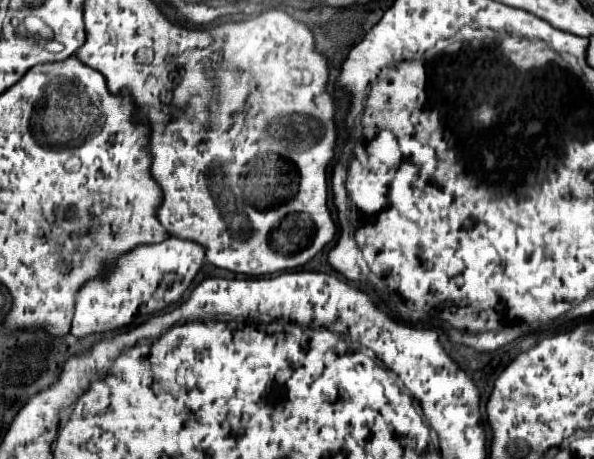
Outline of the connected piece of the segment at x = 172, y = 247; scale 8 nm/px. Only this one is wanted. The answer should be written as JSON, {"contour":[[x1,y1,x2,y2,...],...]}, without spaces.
{"contour":[[171,237,155,245,141,245,115,261,109,277,89,281,77,293,71,333,83,339,93,333,111,333,129,327,137,315,153,315,177,303,189,289,205,261,205,249,197,243]]}

